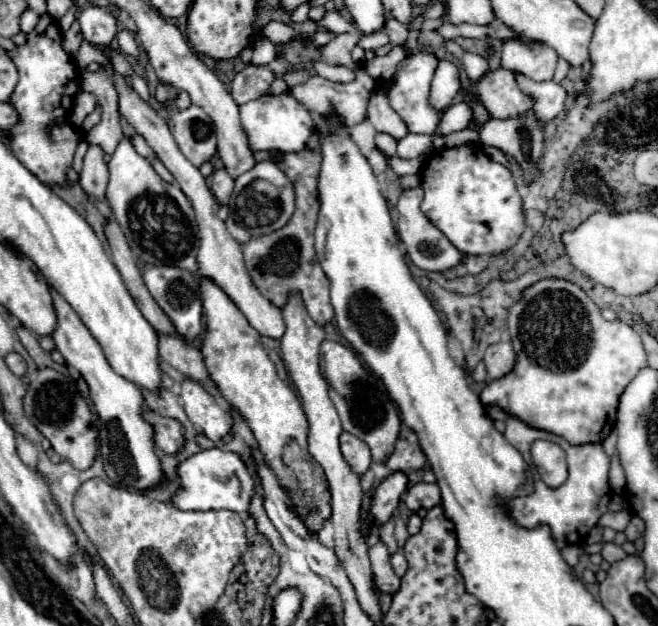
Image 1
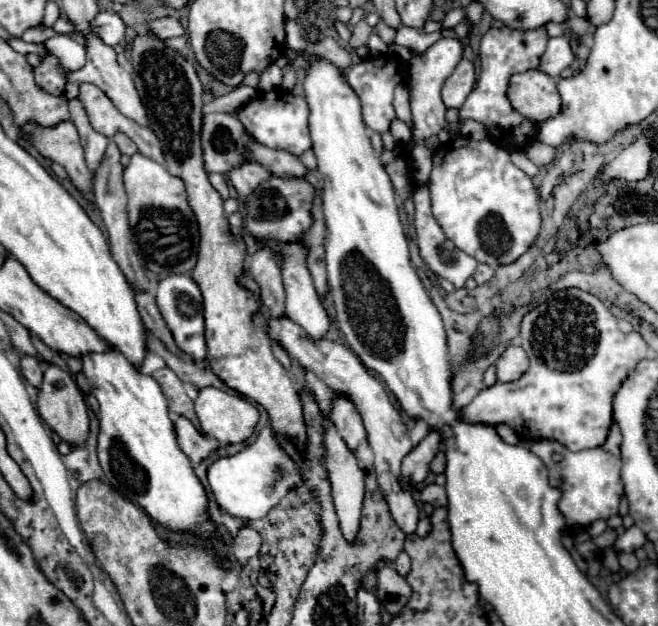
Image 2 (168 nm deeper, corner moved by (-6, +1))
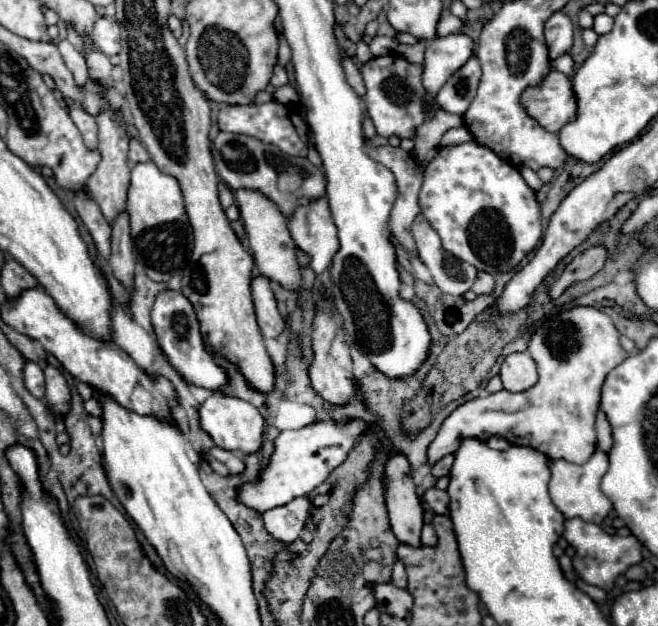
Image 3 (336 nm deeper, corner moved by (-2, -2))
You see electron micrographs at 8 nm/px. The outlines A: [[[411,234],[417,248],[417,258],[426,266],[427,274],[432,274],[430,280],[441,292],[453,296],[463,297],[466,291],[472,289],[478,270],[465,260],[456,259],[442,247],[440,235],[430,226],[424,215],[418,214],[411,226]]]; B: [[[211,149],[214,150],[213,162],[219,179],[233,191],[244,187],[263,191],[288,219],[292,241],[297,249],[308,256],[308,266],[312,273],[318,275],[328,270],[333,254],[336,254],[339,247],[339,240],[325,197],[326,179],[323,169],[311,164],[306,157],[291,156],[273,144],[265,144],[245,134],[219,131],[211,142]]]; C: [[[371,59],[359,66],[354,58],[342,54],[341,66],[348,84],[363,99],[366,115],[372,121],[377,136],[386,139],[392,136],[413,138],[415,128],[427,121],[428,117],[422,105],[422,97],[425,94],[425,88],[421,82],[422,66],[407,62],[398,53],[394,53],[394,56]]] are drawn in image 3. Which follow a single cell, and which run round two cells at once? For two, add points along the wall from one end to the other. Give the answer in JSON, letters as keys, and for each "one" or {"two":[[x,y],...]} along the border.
{"A":"one","B":{"two":[[324,197],[316,197],[308,203],[300,204],[290,214],[288,219]]},"C":{"two":[[360,66],[359,72],[364,84],[362,98]]}}

